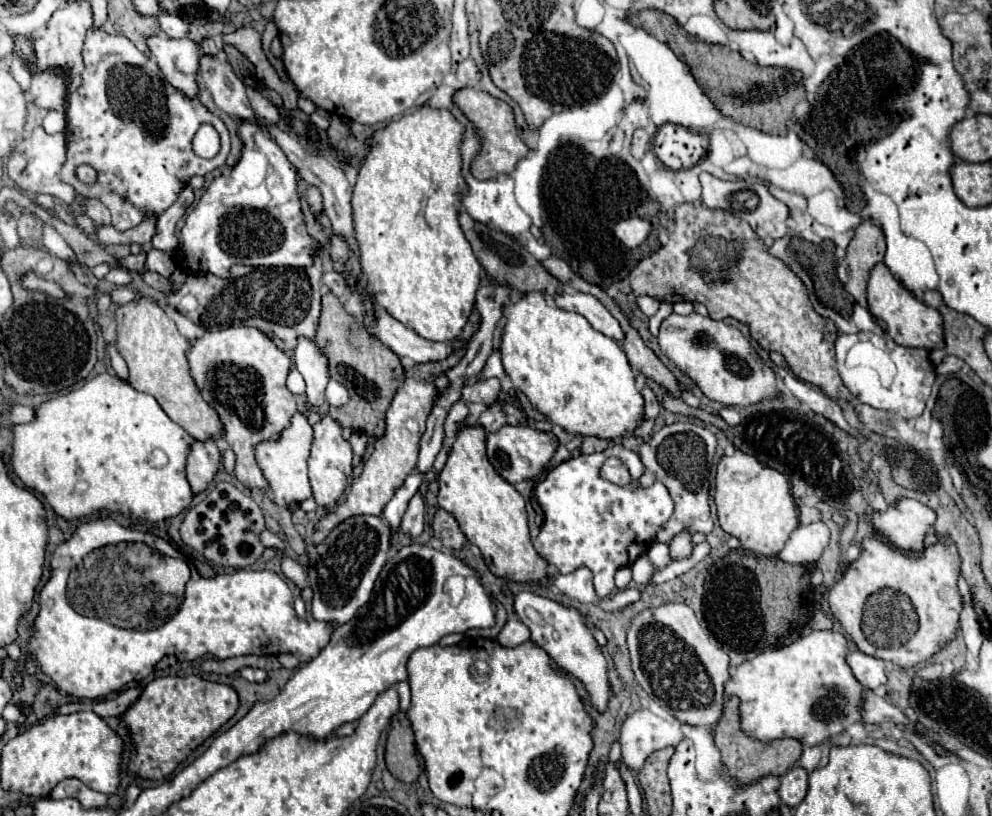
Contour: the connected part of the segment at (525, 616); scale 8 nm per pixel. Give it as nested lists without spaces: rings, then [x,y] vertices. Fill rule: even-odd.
[[[522,591],[514,597],[514,611],[518,619],[530,629],[530,641],[544,649],[550,659],[568,675],[580,679],[590,695],[590,703],[598,713],[606,711],[608,699],[610,699],[610,679],[608,679],[608,661],[600,647],[596,645],[590,629],[586,627],[586,619],[576,611],[562,607],[556,601],[550,601],[546,597]]]

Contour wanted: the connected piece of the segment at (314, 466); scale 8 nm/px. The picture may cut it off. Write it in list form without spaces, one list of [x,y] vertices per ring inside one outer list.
[[[322,415],[320,423],[312,425],[312,429],[314,429],[314,441],[312,441],[308,469],[310,469],[314,499],[322,507],[334,507],[340,495],[344,493],[346,481],[352,473],[352,449],[350,449],[350,443],[342,437],[342,427],[336,421],[332,421],[330,415]]]

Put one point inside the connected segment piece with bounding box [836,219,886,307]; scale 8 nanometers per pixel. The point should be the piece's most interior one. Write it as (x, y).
(867, 248)

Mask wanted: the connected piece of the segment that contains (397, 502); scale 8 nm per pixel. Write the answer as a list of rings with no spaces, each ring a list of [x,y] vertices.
[[[414,471],[412,475],[408,475],[408,479],[404,481],[404,485],[394,493],[394,497],[384,505],[382,515],[386,517],[386,521],[388,521],[388,525],[390,525],[392,531],[398,531],[400,519],[402,519],[406,507],[408,507],[408,501],[418,491],[418,487],[422,485],[422,481],[424,481],[424,475],[418,473],[418,471]]]

